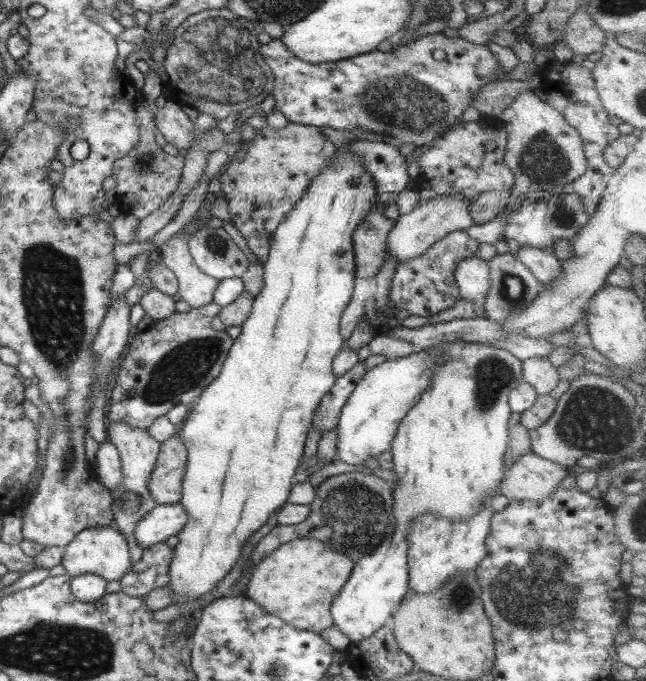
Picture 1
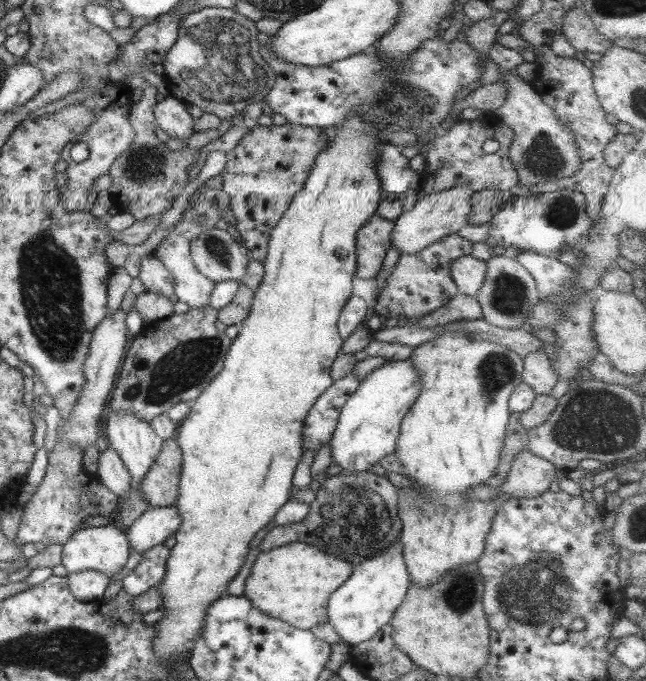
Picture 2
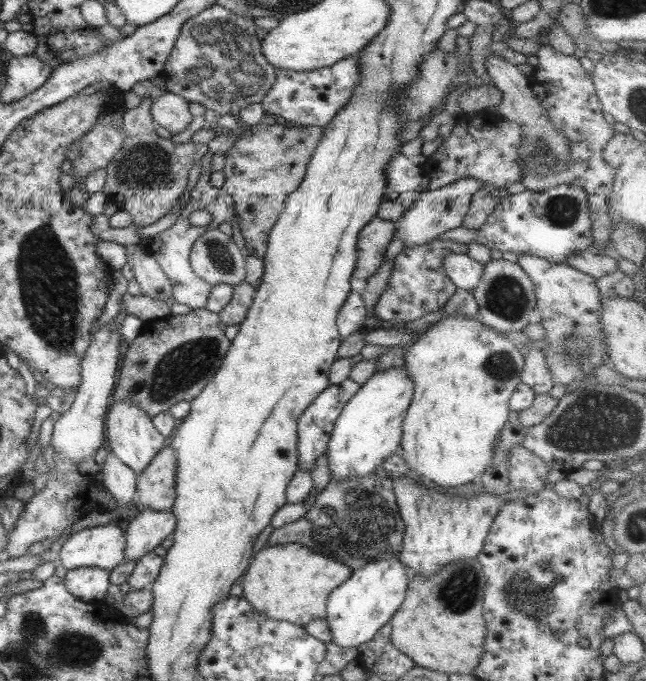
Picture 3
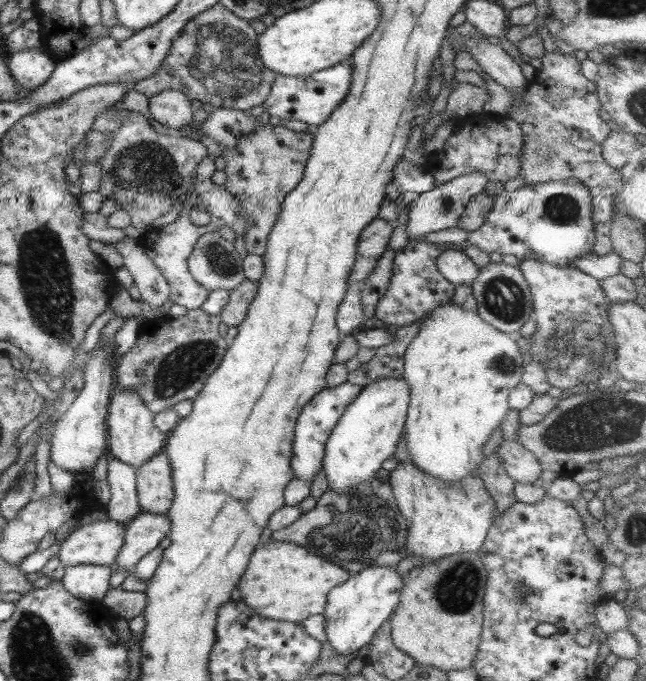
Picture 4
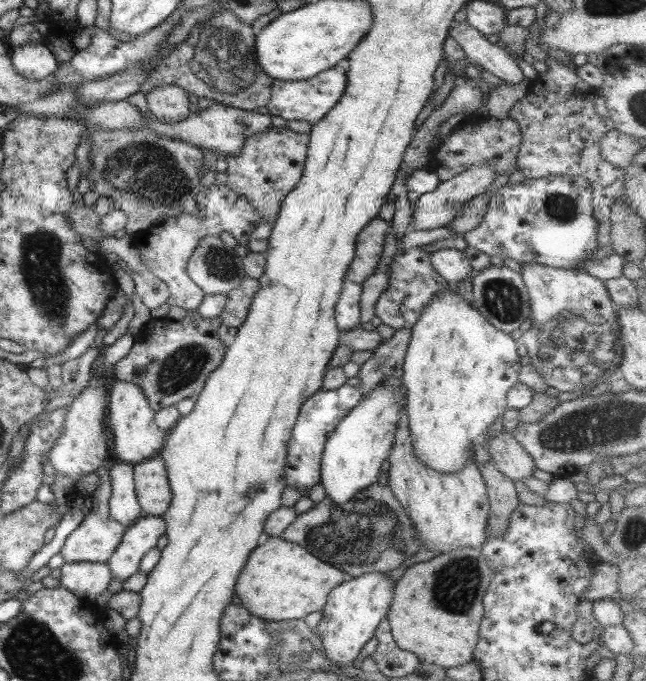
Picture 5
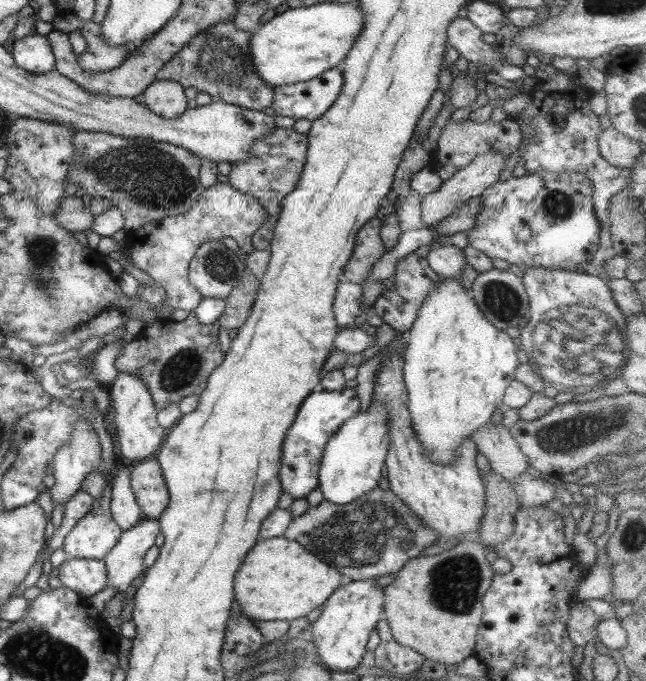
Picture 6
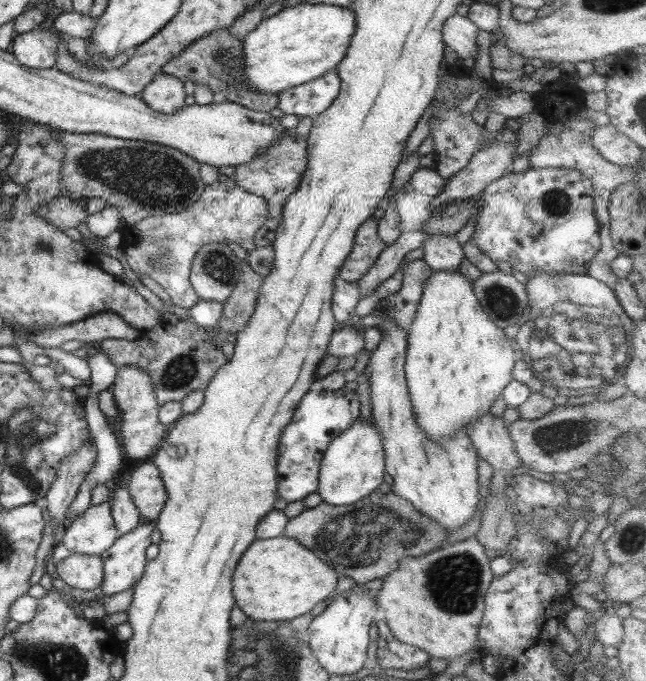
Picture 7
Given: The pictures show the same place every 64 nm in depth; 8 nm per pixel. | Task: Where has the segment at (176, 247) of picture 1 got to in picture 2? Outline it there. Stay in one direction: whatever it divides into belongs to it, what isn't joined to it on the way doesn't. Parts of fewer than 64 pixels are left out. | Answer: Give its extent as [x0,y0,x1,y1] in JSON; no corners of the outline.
[151,182,229,309]

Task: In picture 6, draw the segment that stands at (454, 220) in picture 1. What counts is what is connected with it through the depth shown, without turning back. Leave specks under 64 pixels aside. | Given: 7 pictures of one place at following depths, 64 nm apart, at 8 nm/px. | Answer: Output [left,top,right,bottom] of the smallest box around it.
[421,154,508,228]

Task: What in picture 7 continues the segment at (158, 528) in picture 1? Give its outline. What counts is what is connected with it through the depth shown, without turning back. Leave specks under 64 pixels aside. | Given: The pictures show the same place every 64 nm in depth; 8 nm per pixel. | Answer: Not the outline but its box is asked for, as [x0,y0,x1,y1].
[99,523,153,595]

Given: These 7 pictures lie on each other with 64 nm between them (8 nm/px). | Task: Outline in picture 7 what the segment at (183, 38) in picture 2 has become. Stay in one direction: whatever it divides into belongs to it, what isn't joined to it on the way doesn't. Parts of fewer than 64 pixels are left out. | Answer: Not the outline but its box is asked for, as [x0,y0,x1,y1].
[160,28,276,112]

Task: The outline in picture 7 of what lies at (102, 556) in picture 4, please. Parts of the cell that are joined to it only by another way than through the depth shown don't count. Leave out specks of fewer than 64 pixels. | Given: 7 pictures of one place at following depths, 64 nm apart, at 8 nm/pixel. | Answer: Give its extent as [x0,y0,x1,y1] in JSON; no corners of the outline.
[58,502,119,555]

